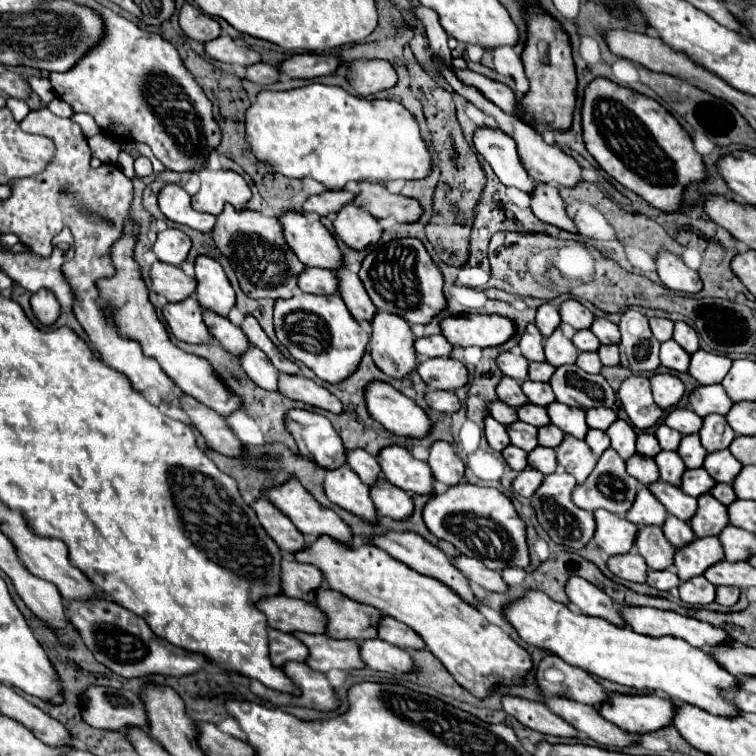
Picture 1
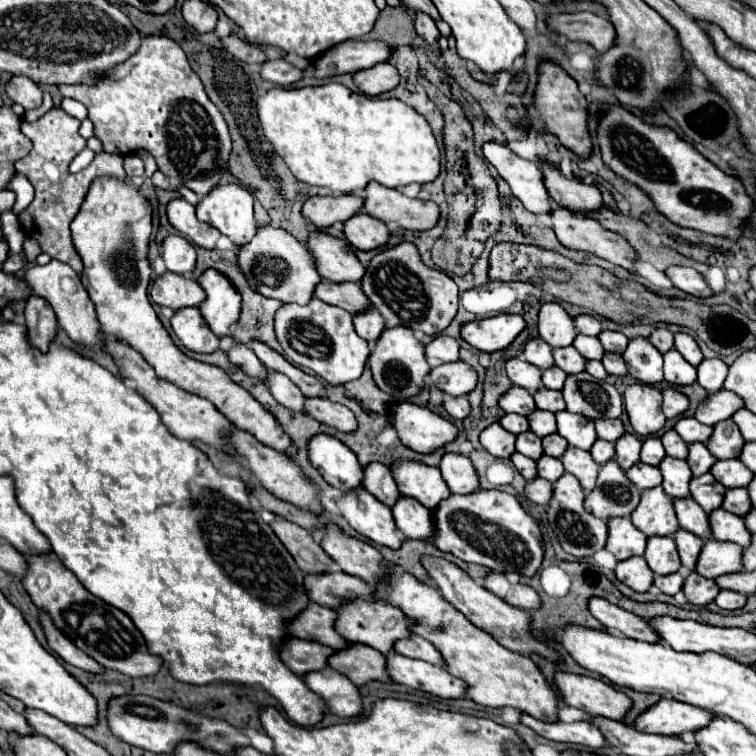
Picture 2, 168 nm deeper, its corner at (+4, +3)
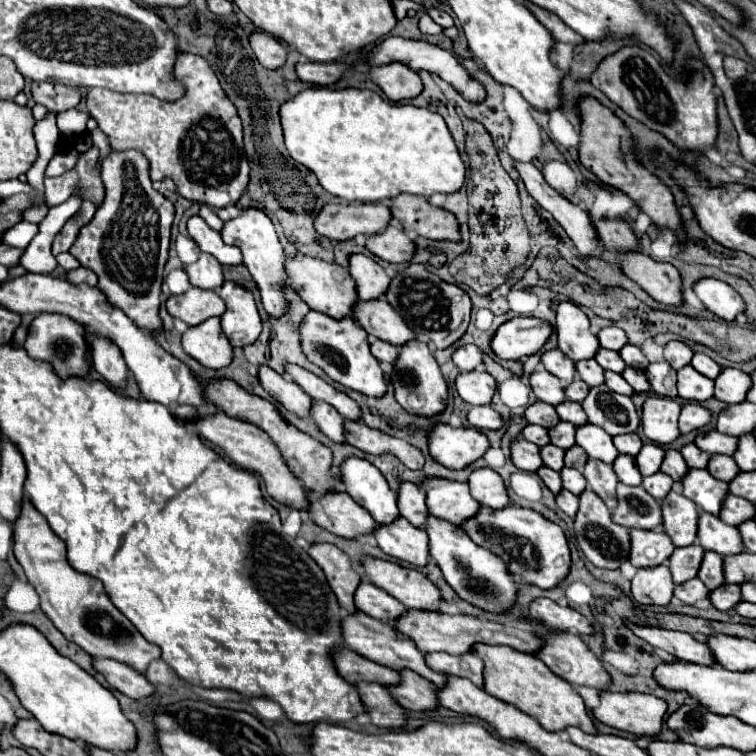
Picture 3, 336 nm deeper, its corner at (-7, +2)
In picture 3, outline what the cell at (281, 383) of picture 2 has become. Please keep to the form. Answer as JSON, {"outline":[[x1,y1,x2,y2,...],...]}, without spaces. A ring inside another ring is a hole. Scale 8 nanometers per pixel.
{"outline":[[315,401,313,409,311,409,311,417,313,421,319,425,319,429,335,443,345,443,345,427,343,427,343,417,337,413,337,409,333,409,331,405,323,403,323,401]]}

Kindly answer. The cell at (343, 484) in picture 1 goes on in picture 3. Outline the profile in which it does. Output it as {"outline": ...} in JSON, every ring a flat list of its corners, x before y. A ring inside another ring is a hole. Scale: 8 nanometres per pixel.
{"outline":[[397,517,391,525,379,525,373,535,383,553,415,567,427,565,429,537,425,529,413,527,405,517]]}

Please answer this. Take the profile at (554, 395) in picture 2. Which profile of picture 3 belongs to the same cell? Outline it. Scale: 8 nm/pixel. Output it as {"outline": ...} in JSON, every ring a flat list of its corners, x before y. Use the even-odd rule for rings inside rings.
{"outline":[[565,401,563,405,557,405,555,409,557,409,557,413,559,413,559,417,561,417,563,421,573,423,575,427,587,425,587,421,589,421,589,419,587,419,587,415,585,415,585,411,583,411,583,407,581,407,579,403]]}

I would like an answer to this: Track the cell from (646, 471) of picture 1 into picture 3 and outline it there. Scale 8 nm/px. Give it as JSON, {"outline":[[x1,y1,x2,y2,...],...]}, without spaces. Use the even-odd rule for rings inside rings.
{"outline":[[659,471,659,473,651,475,651,477,643,477,643,489,647,493,651,493,655,499,661,501,673,489,673,481,671,481,671,477,667,477,665,473]]}

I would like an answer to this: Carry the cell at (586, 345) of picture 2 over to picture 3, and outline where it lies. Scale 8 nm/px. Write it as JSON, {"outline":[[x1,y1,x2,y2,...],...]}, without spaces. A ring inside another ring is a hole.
{"outline":[[599,349,595,361,607,369,607,371,613,371,613,373,623,373,625,371,625,361,619,357,619,353,611,353,609,349]]}

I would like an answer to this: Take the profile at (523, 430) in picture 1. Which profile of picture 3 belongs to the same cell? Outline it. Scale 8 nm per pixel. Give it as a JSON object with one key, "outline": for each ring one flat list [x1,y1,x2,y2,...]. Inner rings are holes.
{"outline":[[545,445,545,447,541,449,541,457,543,457,543,463,545,463,547,467,551,467,553,471,561,471,561,469,565,467,565,463,563,463,565,451,559,449,559,447,555,447,555,445]]}

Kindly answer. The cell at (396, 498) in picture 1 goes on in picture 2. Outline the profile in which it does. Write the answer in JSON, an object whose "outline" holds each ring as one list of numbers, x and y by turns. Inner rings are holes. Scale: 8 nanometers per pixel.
{"outline":[[398,496,396,504,392,506,392,516,394,516,396,528,406,538,420,538,420,540,432,538,432,532,434,532,432,510,424,508,416,500,408,496]]}

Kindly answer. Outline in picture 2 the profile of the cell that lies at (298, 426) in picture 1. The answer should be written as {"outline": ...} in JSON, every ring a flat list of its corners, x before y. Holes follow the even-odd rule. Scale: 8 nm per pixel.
{"outline":[[316,434,308,440,308,458,322,478,338,490,358,488,362,466,356,454,338,438,330,434]]}

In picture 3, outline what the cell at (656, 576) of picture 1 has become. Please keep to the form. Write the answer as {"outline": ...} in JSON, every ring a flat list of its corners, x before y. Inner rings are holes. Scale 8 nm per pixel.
{"outline":[[697,577,691,579,691,581,687,581,687,583,683,583,683,585,675,587,675,597,681,599,685,605,695,605,701,599,709,599,709,593,711,591]]}

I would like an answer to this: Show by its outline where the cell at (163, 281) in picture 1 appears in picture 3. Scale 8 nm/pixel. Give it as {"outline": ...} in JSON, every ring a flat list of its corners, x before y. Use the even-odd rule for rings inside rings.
{"outline":[[191,287,187,293,169,297,167,311,171,317,185,321,189,327,195,327,209,317,221,317,225,313,225,303,215,291,203,291]]}

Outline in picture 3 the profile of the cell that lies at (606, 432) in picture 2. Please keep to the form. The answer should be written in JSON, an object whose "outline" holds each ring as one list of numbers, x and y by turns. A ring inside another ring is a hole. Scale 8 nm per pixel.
{"outline":[[629,433,629,435,623,435,623,437,615,437,613,443,619,449,619,453,631,455,631,457,637,457,637,453,643,447,643,443,641,443,641,439,639,439,637,433]]}

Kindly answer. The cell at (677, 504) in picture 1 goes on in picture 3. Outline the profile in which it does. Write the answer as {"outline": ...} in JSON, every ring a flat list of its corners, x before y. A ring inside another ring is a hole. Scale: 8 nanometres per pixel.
{"outline":[[701,513,697,539,705,551,715,551,721,557,745,551,739,529,723,523,719,517,711,517,711,513]]}

